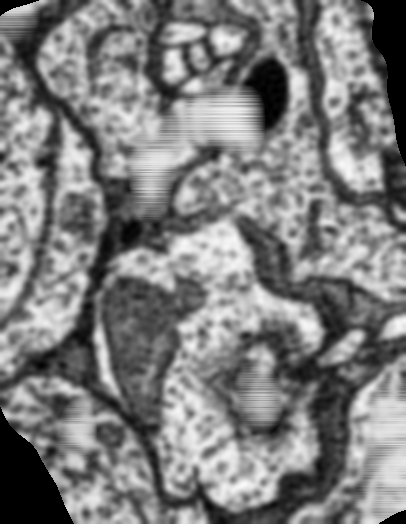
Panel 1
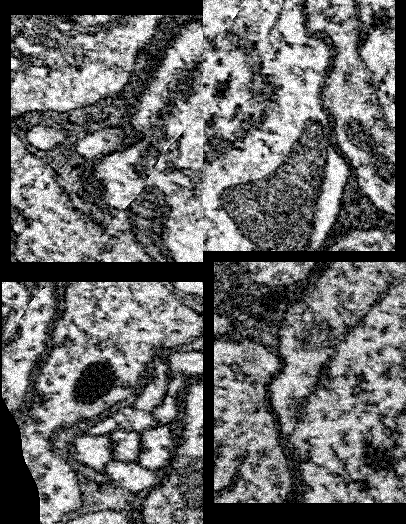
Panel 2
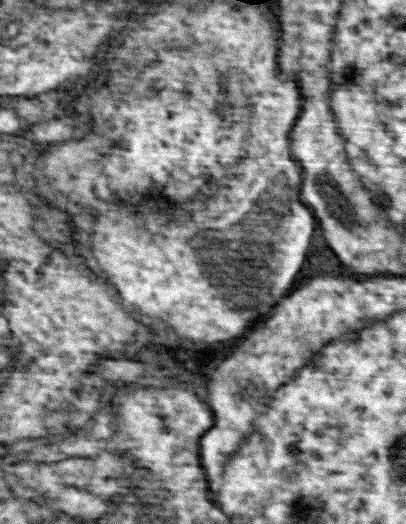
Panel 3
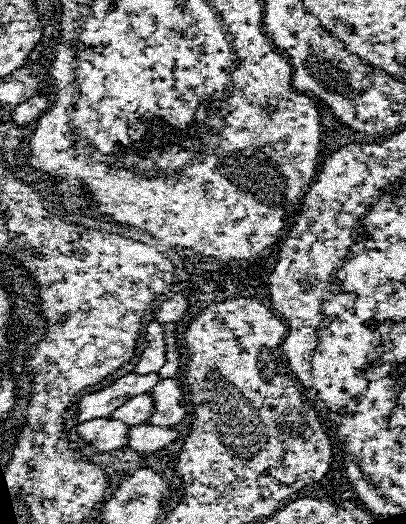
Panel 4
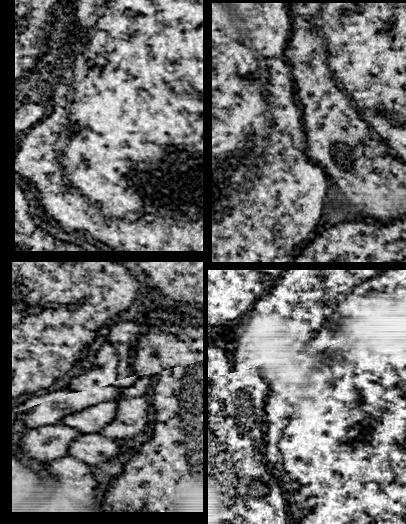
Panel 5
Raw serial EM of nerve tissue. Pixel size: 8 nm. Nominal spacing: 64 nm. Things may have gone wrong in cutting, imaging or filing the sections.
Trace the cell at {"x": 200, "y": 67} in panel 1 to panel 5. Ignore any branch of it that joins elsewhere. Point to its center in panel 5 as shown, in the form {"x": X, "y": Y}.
{"x": 87, "y": 422}

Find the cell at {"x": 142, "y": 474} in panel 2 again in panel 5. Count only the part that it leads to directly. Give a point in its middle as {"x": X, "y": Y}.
{"x": 92, "y": 449}

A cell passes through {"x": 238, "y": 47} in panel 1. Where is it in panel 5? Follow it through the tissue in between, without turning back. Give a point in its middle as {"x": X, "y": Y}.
{"x": 45, "y": 444}

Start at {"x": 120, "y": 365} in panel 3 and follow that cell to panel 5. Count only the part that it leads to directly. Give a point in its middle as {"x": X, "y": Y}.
{"x": 122, "y": 333}

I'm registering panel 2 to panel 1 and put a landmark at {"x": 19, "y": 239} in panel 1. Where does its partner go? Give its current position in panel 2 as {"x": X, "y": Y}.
{"x": 379, "y": 337}

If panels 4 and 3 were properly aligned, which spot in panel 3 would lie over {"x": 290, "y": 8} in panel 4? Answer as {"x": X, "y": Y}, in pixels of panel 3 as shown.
{"x": 322, "y": 124}

